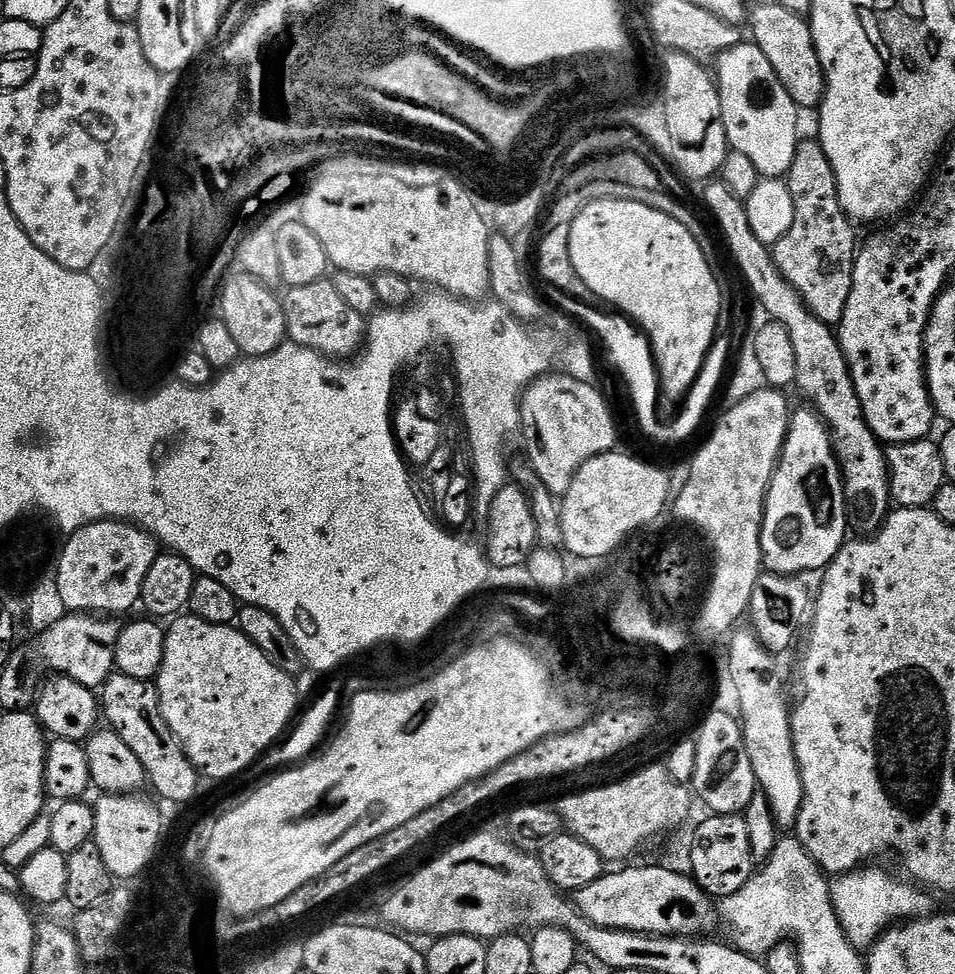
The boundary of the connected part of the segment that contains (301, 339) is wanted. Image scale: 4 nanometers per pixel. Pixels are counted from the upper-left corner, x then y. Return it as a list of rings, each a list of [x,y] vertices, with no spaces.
[[[325,278],[310,286],[288,288],[285,293],[282,303],[288,327],[287,339],[291,343],[302,346],[308,352],[321,352],[323,356],[341,362],[355,357],[365,347],[365,317],[342,300],[331,279]]]

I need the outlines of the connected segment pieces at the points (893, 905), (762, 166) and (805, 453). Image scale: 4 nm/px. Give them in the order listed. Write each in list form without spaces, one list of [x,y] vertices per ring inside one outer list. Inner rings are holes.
[[[861,866],[854,872],[837,875],[831,881],[832,905],[846,938],[857,950],[871,949],[883,932],[897,922],[920,918],[929,911],[927,891],[907,879],[899,880],[876,866]]]
[[[741,42],[718,57],[714,79],[720,89],[722,122],[726,126],[729,149],[746,154],[761,178],[787,177],[802,139],[802,112],[790,98],[786,86],[782,86],[778,74],[774,74],[770,58],[762,54],[755,42]]]
[[[811,407],[791,413],[780,461],[768,487],[762,518],[762,554],[769,573],[797,576],[827,568],[850,536],[850,513],[844,503],[844,478],[832,451],[828,425]]]

